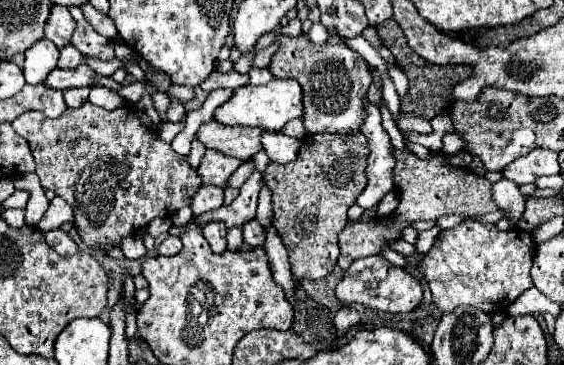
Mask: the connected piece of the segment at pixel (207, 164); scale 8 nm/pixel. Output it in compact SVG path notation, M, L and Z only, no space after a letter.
M207 150L203 160L201 160L201 166L197 170L197 174L201 176L201 182L203 184L213 184L213 186L221 186L225 188L225 182L227 178L241 166L241 160L237 158L231 158L231 156L225 156L221 152L213 152L213 150Z

